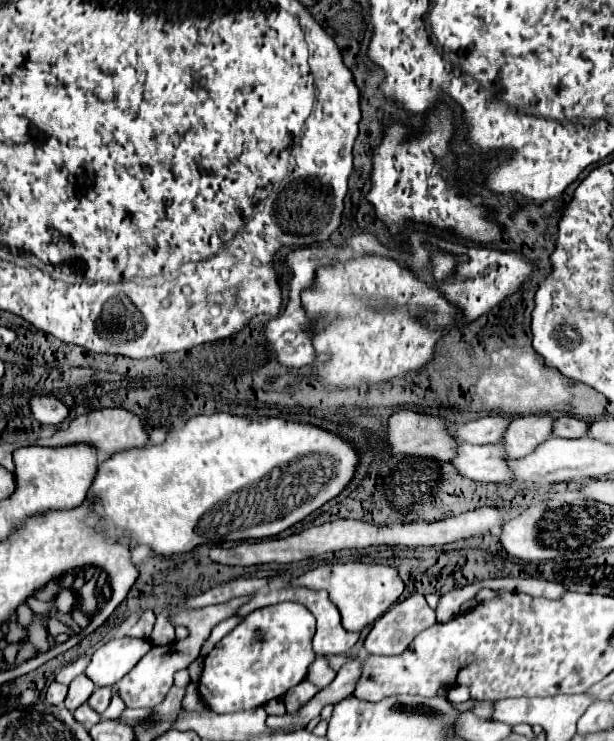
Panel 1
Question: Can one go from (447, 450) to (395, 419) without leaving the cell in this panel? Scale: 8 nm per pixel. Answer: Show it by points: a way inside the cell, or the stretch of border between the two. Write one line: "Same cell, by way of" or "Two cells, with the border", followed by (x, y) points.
Same cell, by way of (421, 435)

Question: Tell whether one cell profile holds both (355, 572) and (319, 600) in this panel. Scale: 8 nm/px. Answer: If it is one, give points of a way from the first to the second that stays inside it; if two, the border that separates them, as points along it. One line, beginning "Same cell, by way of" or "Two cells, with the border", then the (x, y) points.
Two cells, with the border (288, 584), (290, 586), (296, 585), (308, 587), (309, 589), (324, 589), (328, 591), (331, 601), (335, 603), (341, 614), (341, 621), (346, 630)

